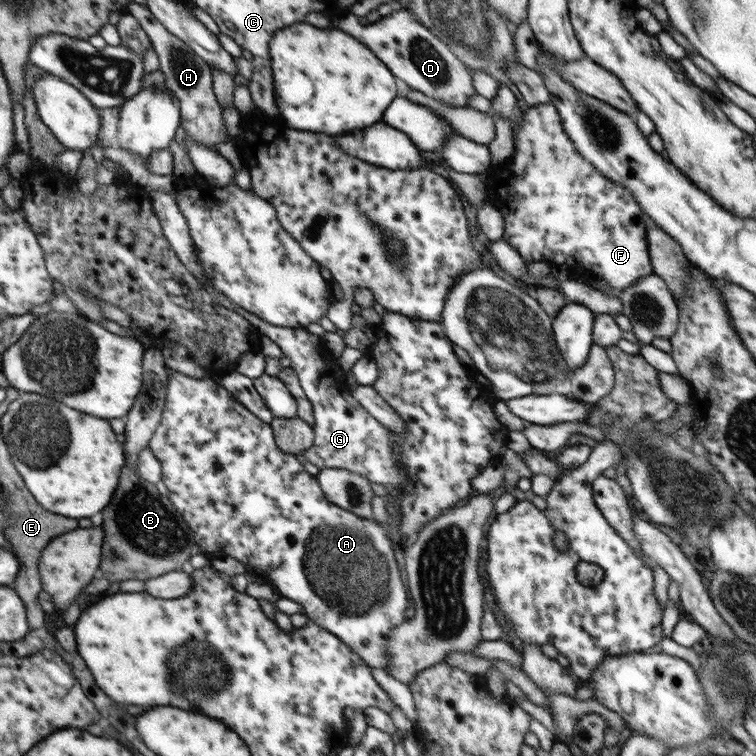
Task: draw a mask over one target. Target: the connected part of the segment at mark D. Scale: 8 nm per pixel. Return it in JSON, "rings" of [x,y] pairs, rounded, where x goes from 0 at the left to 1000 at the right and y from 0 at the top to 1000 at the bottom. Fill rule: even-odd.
{"rings":[[[532,11],[528,15],[521,15],[512,21],[505,21],[497,29],[480,34],[474,26],[474,21],[467,20],[464,16],[455,19],[455,21],[444,21],[444,24],[455,24],[450,26],[450,40],[466,45],[468,50],[474,50],[479,58],[484,58],[508,85],[513,89],[513,93],[524,101],[530,103],[548,119],[560,122],[563,127],[575,130],[578,134],[587,136],[598,142],[614,142],[618,140],[618,135],[624,126],[628,126],[628,116],[624,111],[624,90],[619,90],[604,74],[598,71],[598,67],[593,63],[589,56],[585,56],[566,36],[558,33],[556,28],[549,22],[546,16],[542,16],[538,11]]]}

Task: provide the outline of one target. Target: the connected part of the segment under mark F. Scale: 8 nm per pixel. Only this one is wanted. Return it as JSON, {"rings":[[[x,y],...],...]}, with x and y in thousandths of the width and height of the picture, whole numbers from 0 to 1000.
{"rings":[[[730,136],[712,138],[701,140],[696,148],[693,148],[692,160],[687,167],[677,168],[681,200],[673,209],[675,212],[669,217],[672,228],[675,228],[671,238],[655,238],[648,237],[643,245],[646,249],[646,259],[651,262],[651,270],[661,283],[664,283],[668,294],[668,306],[665,317],[683,331],[683,335],[693,343],[696,347],[708,348],[714,345],[729,347],[735,331],[743,331],[749,333],[751,339],[757,339],[762,349],[767,349],[780,358],[783,364],[791,364],[796,369],[802,370],[804,378],[810,380],[815,388],[836,380],[840,373],[844,373],[852,366],[865,364],[862,360],[862,349],[860,347],[860,336],[857,336],[857,317],[854,317],[854,304],[852,304],[853,282],[840,267],[839,261],[816,241],[810,241],[806,235],[802,235],[795,228],[791,228],[782,214],[778,214],[762,197],[759,189],[754,185],[754,181],[749,177],[746,168],[743,167],[743,157],[738,153],[738,147]]]}

